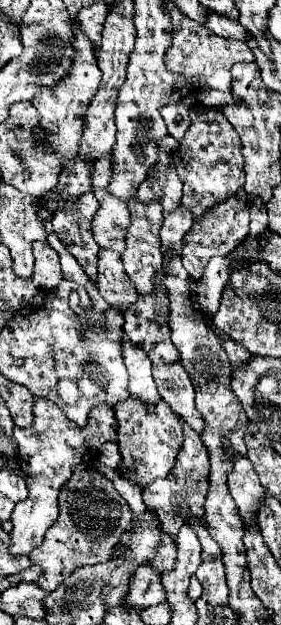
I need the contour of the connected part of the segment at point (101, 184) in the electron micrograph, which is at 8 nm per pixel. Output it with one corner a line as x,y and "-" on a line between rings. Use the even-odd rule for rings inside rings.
111,155
109,157
99,157
93,163
93,171
91,171
91,189
93,191
105,189
105,185
109,183
109,161
111,161

